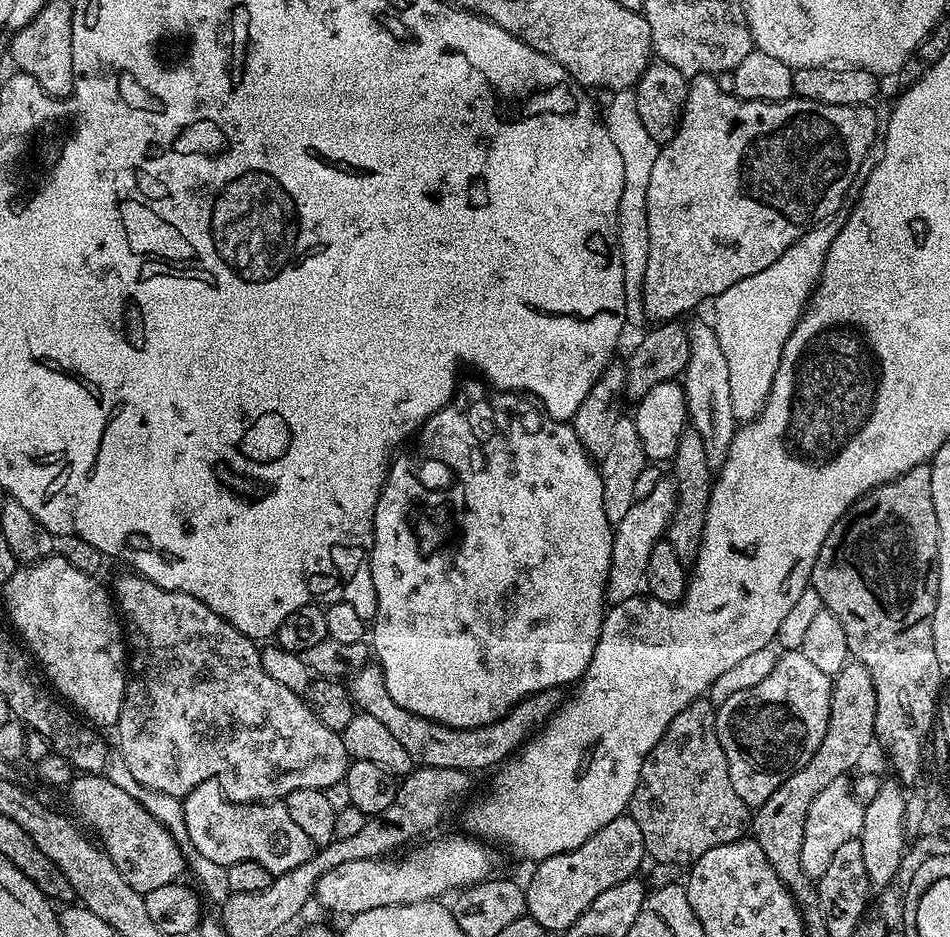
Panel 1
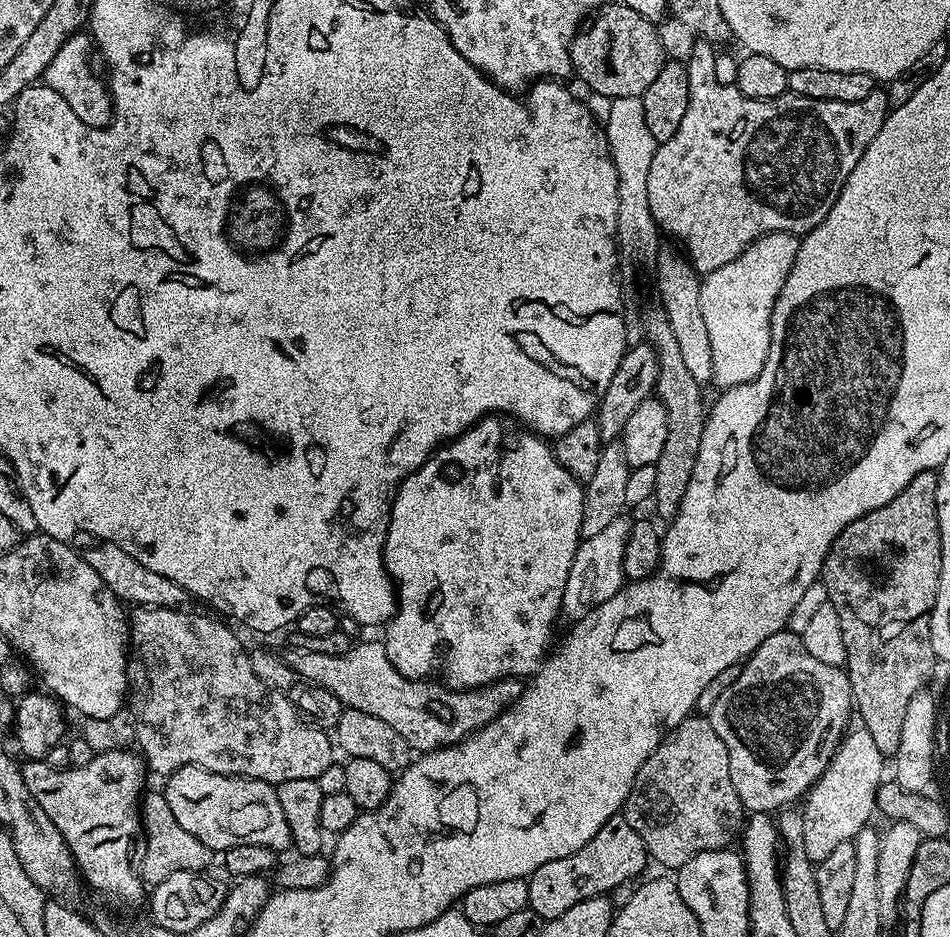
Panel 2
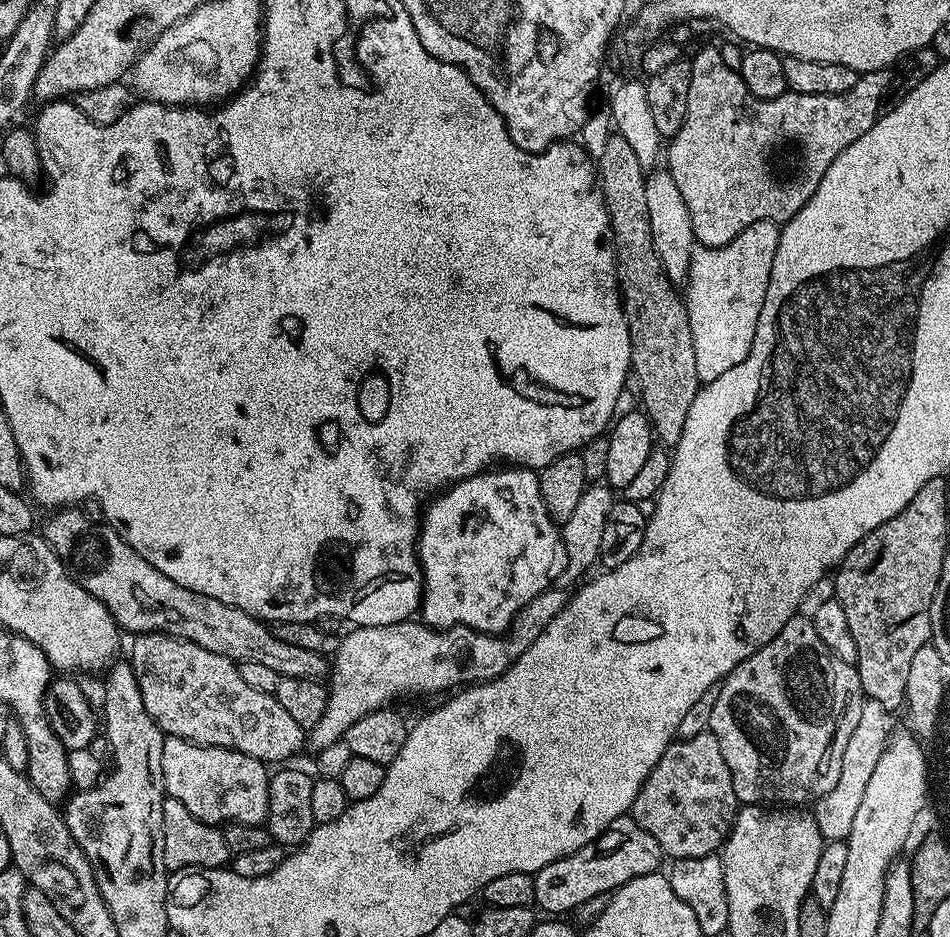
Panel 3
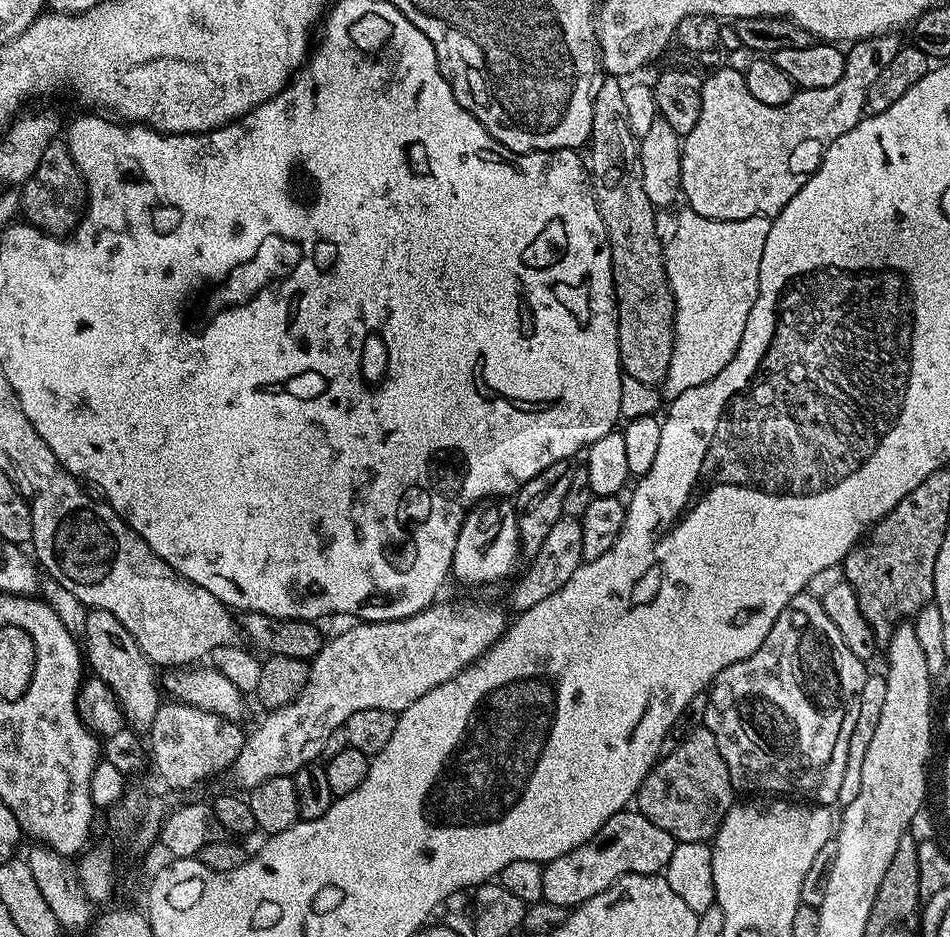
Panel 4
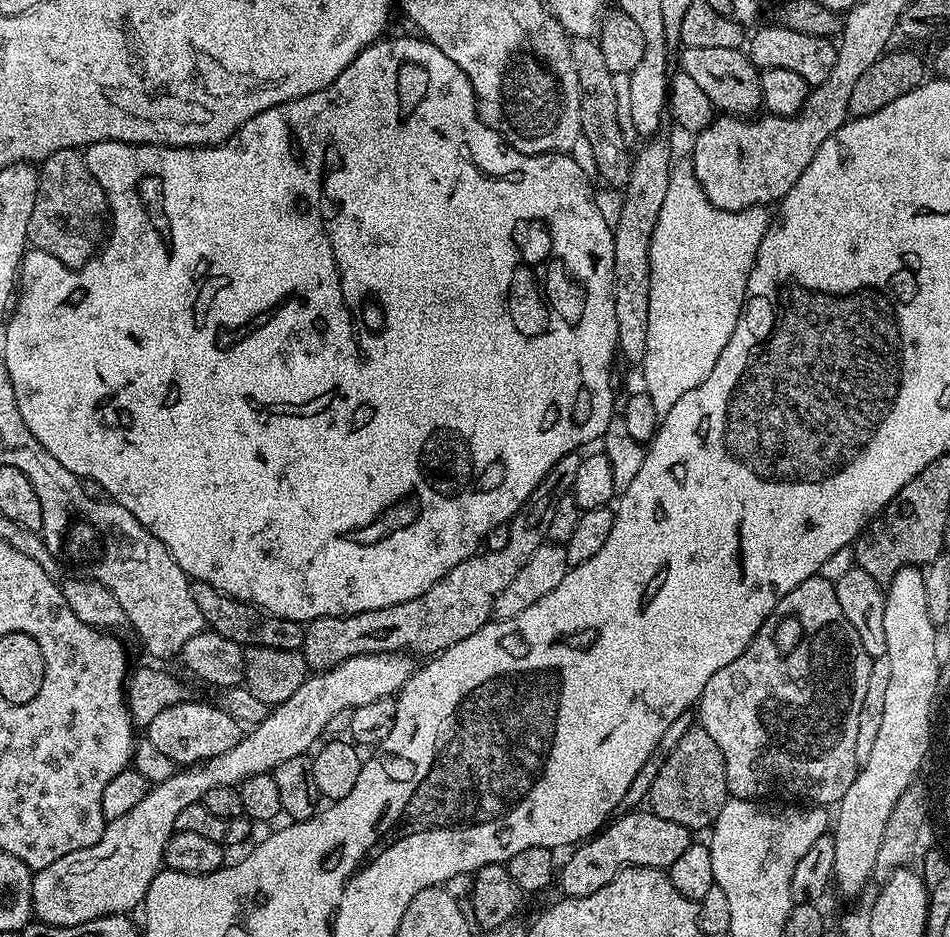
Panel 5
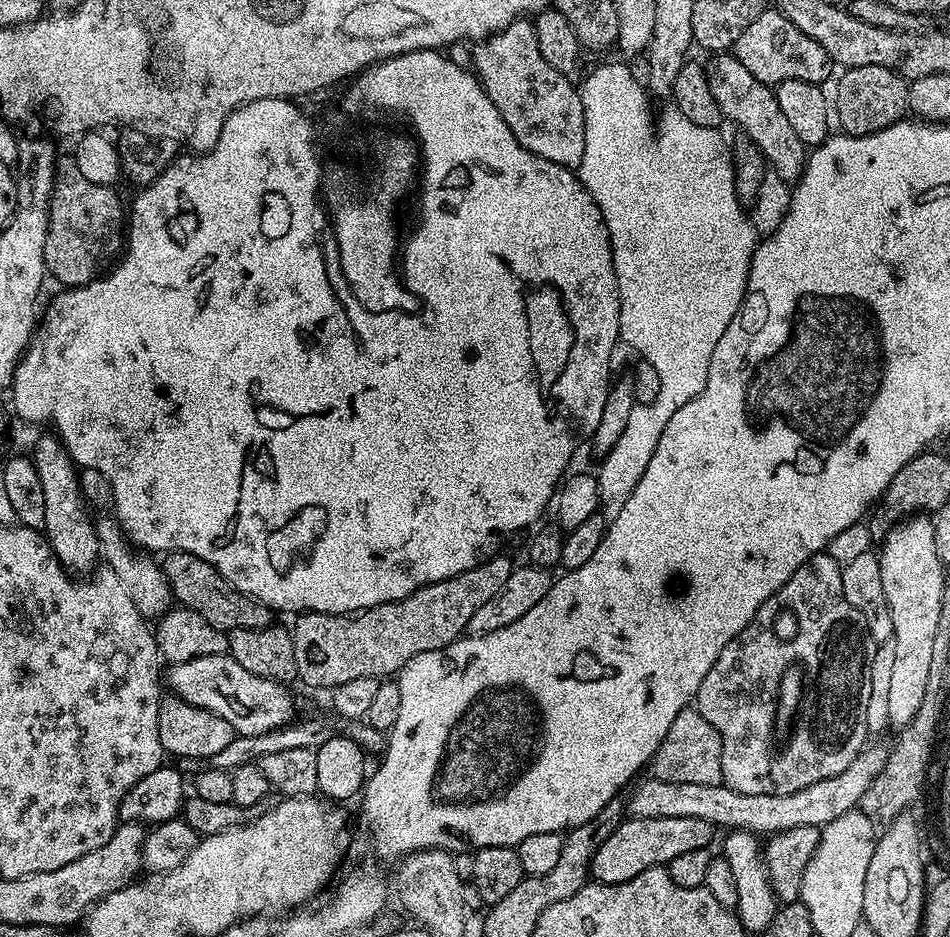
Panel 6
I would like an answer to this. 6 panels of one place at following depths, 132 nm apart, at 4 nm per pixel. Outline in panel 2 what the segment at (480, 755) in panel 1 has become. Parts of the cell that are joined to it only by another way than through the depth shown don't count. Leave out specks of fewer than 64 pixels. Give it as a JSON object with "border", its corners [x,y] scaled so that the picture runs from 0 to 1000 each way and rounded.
{"border":[[[399,682],[388,687],[372,686],[364,698],[334,698],[331,694],[309,691],[302,695],[298,702],[319,729],[339,732],[339,736],[347,736],[352,745],[360,748],[363,756],[381,758],[381,762],[389,762],[415,775],[438,805],[468,798],[496,785],[524,766],[524,762],[532,760],[552,740],[552,730],[543,724],[521,726],[506,734],[487,736],[458,730],[455,724],[433,726],[415,715],[415,707],[411,707]]]}

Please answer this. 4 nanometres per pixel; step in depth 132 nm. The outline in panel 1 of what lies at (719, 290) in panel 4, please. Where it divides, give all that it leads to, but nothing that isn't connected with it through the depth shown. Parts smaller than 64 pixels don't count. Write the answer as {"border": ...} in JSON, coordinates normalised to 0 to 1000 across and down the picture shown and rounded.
{"border":[[[872,242],[854,243],[818,277],[811,280],[811,284],[798,288],[798,292],[789,292],[789,297],[781,297],[781,301],[773,301],[773,305],[753,317],[752,349],[768,394],[768,429],[776,449],[796,447],[808,427],[827,361],[846,332],[859,300],[863,298],[872,265],[880,253],[880,243]]]}

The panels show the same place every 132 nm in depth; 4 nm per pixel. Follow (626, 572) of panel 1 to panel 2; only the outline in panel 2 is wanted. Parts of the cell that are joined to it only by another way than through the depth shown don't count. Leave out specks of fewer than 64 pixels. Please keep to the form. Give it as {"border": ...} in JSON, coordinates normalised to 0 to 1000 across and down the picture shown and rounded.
{"border":[[[655,549],[646,553],[646,557],[637,561],[631,570],[612,575],[592,634],[589,651],[593,661],[598,661],[598,664],[612,662],[631,645],[638,642],[638,638],[646,638],[646,634],[651,634],[651,630],[657,626],[659,616],[655,604],[655,591],[659,591],[659,578],[663,574],[665,560],[666,556],[660,555],[660,550]]]}

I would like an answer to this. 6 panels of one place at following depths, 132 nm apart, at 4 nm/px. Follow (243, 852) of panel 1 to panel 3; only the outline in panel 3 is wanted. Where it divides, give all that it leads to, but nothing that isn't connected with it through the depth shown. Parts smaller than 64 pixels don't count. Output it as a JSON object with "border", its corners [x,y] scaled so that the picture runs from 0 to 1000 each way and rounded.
{"border":[[[174,784],[171,830],[174,846],[192,856],[192,860],[213,877],[232,882],[237,877],[277,880],[281,876],[284,824],[279,812],[263,809],[263,805]]]}

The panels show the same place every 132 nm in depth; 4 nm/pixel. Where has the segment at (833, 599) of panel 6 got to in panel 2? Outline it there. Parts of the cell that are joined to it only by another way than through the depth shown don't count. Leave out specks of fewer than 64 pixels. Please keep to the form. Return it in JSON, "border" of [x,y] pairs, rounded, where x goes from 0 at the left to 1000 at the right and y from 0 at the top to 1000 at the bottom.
{"border":[[[826,672],[811,677],[811,681],[792,696],[779,714],[777,728],[768,728],[768,732],[760,736],[744,765],[756,788],[764,792],[768,805],[768,830],[784,863],[792,869],[813,869],[837,859],[834,857],[838,853],[839,857],[851,848],[851,842],[876,812],[880,797],[894,776],[893,763],[898,760],[897,733],[892,716],[861,707],[861,702],[856,702],[853,694],[848,694],[839,676]]]}

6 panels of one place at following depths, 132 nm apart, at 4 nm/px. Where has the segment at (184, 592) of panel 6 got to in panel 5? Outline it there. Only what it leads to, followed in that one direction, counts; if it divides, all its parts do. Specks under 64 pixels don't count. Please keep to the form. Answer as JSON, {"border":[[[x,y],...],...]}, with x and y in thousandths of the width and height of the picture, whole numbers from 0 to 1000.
{"border":[[[202,619],[202,637],[208,651],[213,651],[213,660],[216,667],[222,673],[234,677],[234,681],[242,681],[242,685],[254,688],[257,692],[267,689],[280,689],[288,694],[317,695],[320,689],[321,667],[315,662],[305,660],[293,660],[288,655],[279,653],[261,644],[260,640],[248,640],[244,636],[234,634],[225,625],[221,625],[212,619]]]}

